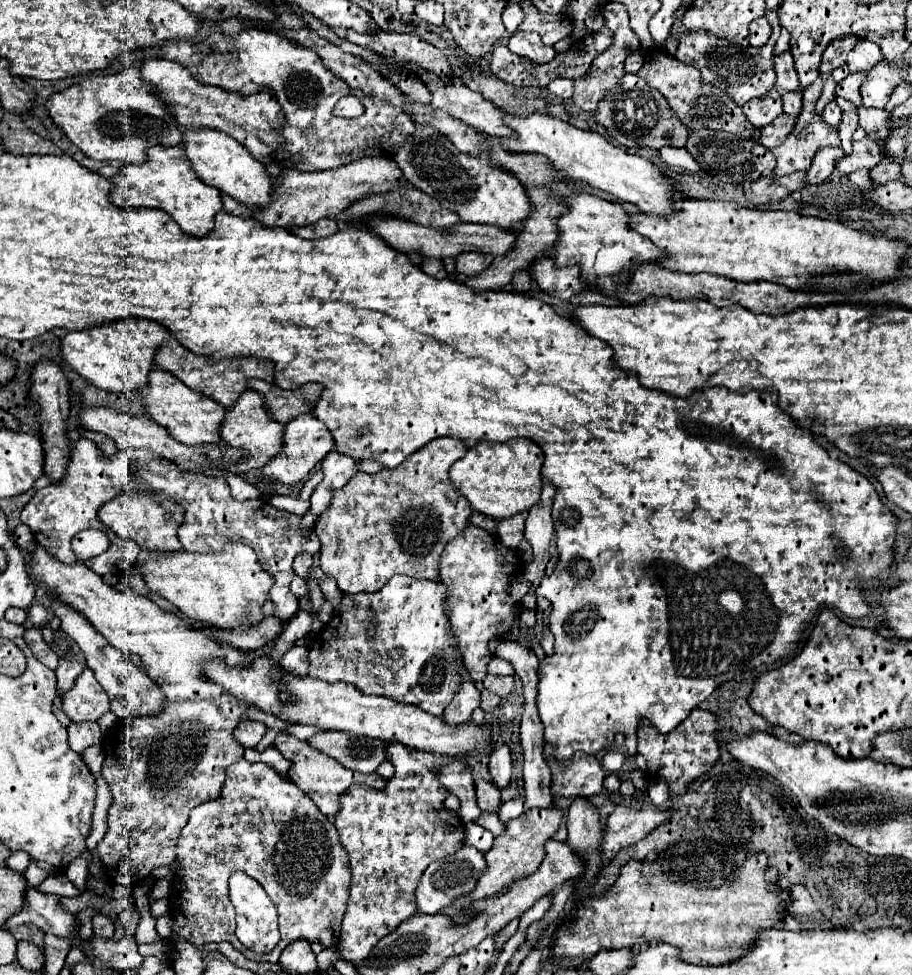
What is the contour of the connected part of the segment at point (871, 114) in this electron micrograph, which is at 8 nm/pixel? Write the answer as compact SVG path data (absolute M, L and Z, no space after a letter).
M859 106L859 126L865 128L867 136L877 136L879 144L885 142L887 122L889 122L889 112L887 110Z

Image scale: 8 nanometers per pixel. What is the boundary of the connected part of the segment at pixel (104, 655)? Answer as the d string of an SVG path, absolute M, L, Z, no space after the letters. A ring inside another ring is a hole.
M53 602L53 610L55 616L61 618L61 628L67 632L69 638L73 638L79 644L79 648L85 654L87 666L93 670L97 682L111 698L111 712L115 712L119 718L145 718L145 716L157 716L165 710L167 700L163 698L161 688L143 670L133 666L123 652L113 648L79 612L71 610L69 606L59 606L59 602Z

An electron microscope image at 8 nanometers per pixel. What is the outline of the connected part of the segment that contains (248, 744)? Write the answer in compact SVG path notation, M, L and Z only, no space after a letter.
M241 720L233 732L235 740L243 746L243 748L255 748L261 738L265 736L267 726L263 722L253 722L253 720Z

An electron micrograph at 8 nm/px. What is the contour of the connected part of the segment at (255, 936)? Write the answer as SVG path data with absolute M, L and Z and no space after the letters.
M233 872L229 878L229 892L231 902L237 910L237 936L245 948L251 948L255 952L267 952L279 942L279 930L277 930L277 910L265 890L249 878L245 872Z

